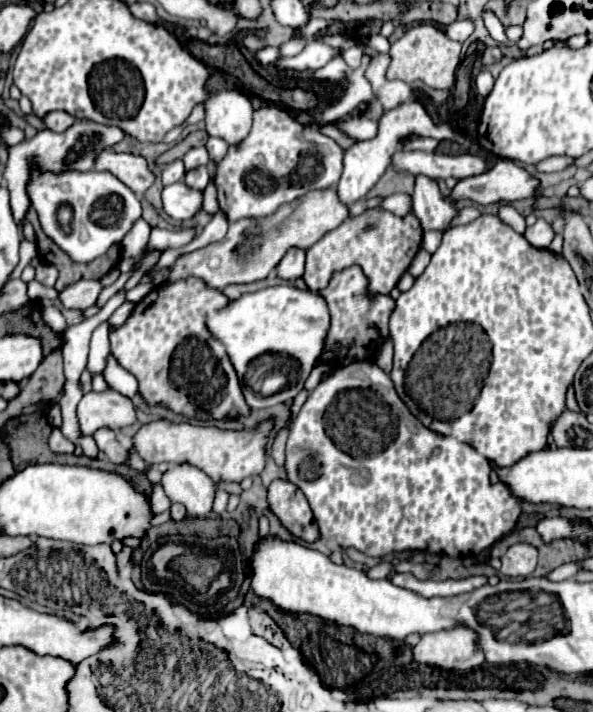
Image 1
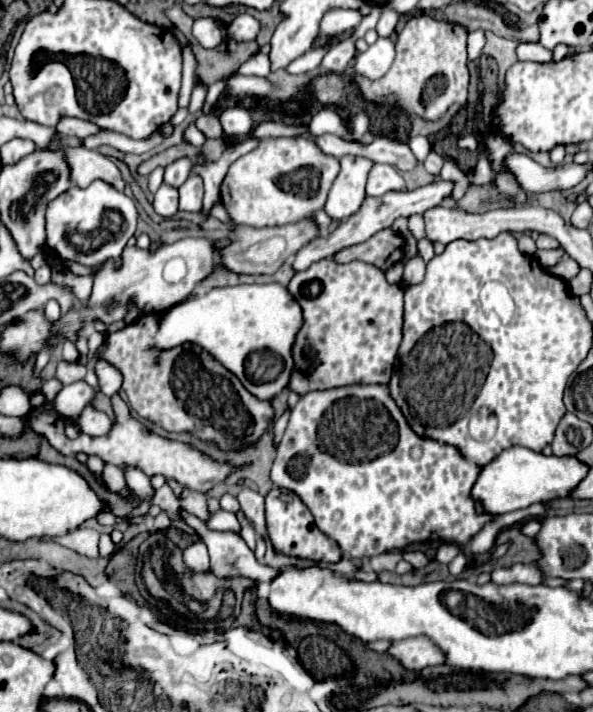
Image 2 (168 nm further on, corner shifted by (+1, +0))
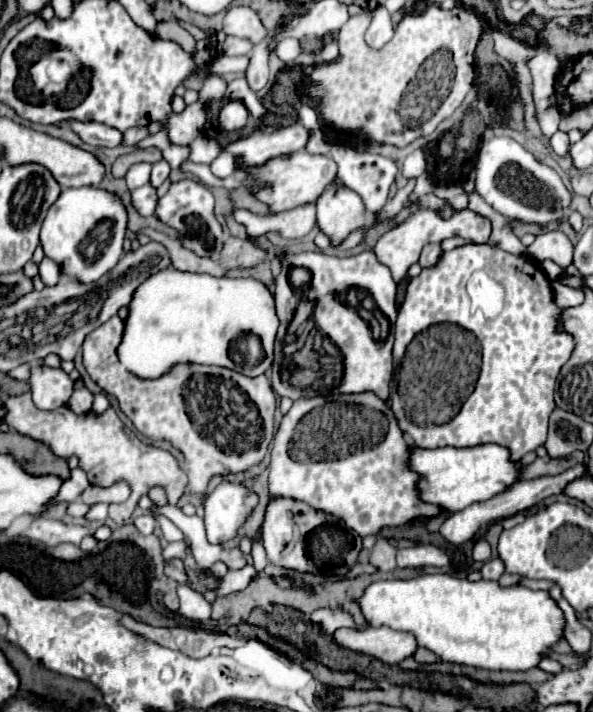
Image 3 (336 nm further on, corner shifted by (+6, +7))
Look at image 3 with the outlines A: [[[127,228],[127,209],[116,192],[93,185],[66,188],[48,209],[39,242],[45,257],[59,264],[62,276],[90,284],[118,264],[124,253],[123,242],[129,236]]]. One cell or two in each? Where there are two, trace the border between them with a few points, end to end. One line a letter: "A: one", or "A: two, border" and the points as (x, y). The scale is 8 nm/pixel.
A: one

